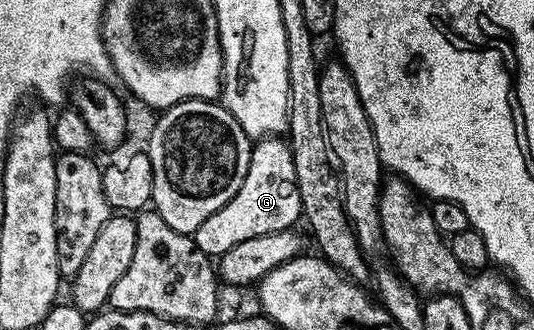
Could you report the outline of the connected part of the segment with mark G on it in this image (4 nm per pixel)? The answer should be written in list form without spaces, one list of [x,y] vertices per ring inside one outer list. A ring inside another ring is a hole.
[[[266,137],[253,143],[251,161],[247,165],[247,177],[239,185],[239,193],[223,205],[199,229],[193,232],[193,244],[210,257],[227,253],[239,241],[250,237],[263,237],[263,233],[287,231],[294,226],[296,219],[302,218],[299,201],[299,185],[295,181],[295,161],[291,157],[288,142],[281,137]]]

